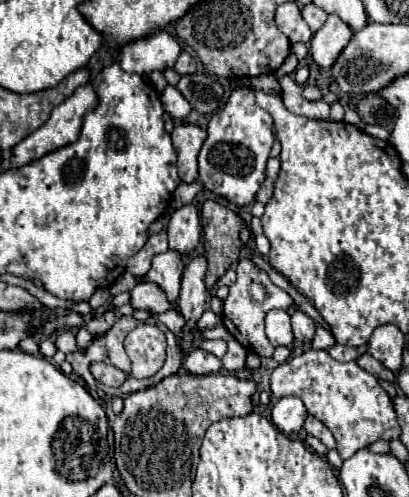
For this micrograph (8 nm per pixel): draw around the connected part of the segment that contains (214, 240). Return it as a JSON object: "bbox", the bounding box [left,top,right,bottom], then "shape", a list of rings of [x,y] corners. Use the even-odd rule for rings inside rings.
{"bbox":[201,199,243,289],"shape":[[[207,199],[203,203],[201,217],[207,217],[205,255],[209,261],[209,269],[205,273],[205,285],[207,289],[213,289],[213,285],[219,277],[225,275],[229,265],[239,259],[243,245],[239,239],[241,217],[213,199]]]}

